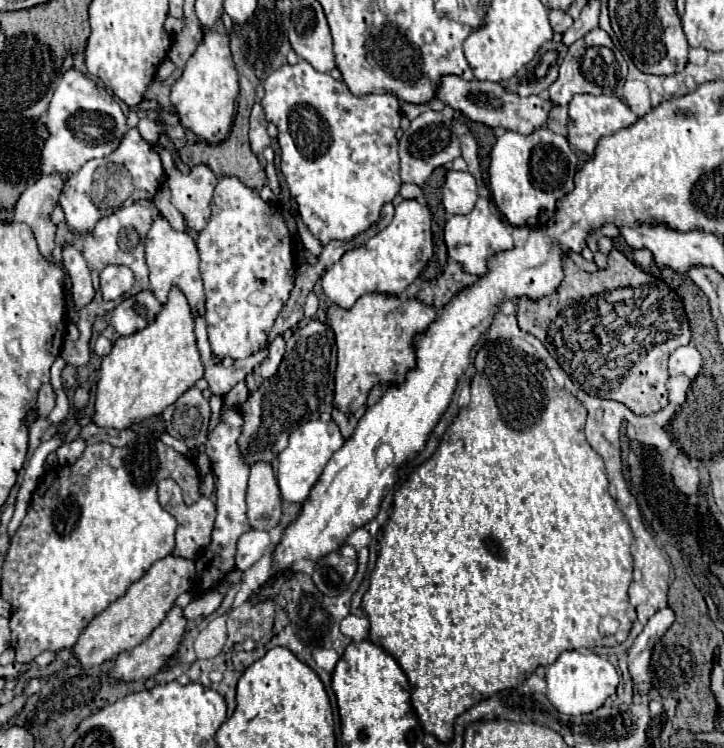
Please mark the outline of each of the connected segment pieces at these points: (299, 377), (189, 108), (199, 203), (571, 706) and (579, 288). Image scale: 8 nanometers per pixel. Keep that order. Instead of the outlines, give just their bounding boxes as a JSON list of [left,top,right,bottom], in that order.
[[238,320,336,464],[170,32,238,144],[166,164,216,232],[546,650,620,716],[518,248,690,416]]

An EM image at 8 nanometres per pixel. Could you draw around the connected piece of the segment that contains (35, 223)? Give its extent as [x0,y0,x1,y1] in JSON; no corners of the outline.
[14,174,66,260]

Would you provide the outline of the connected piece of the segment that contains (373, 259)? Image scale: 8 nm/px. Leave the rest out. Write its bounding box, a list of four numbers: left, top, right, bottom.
[324,200,434,308]

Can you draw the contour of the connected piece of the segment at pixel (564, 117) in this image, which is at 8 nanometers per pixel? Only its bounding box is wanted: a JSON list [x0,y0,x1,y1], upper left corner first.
[546,106,568,136]

